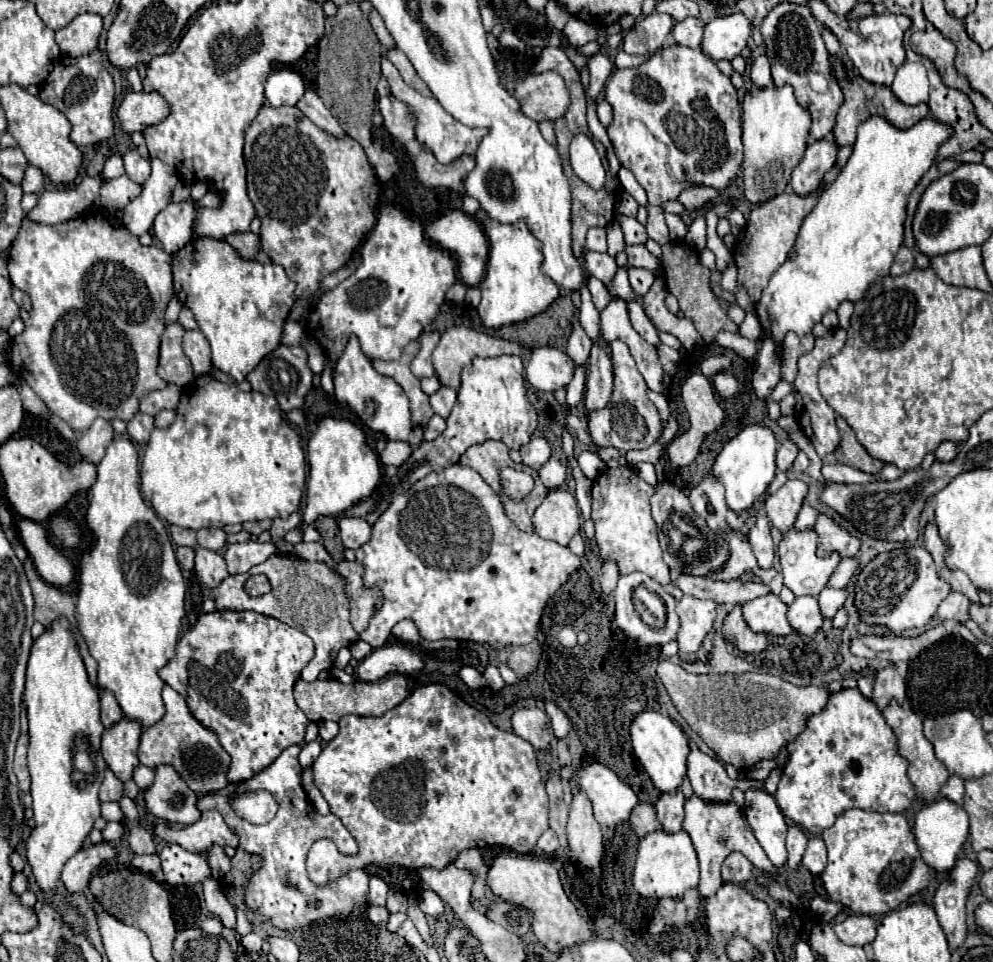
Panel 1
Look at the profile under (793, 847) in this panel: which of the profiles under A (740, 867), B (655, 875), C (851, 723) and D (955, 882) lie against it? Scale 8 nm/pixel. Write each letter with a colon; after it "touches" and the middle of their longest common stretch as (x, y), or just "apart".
A: apart
B: apart
C: touches (800, 828)
D: apart

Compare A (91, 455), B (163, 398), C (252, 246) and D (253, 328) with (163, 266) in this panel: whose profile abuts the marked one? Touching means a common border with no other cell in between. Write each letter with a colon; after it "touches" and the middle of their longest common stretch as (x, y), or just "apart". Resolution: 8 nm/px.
A: touches (93, 422)
B: touches (149, 393)
C: apart
D: touches (172, 275)

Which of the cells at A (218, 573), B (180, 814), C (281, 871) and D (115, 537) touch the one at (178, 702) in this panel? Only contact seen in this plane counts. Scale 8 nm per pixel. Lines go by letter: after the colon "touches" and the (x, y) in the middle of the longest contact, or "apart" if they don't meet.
A: apart
B: touches (178, 775)
C: touches (207, 794)
D: touches (164, 708)

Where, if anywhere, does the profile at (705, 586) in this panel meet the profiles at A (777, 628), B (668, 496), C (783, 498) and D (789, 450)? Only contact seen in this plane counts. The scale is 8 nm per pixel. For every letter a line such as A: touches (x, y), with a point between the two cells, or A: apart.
A: touches (755, 598)
B: touches (692, 575)
C: apart
D: apart

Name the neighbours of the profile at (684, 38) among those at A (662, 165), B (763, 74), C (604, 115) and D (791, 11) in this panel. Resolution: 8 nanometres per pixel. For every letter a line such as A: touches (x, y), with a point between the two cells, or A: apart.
A: touches (685, 45)
B: apart
C: apart
D: apart

